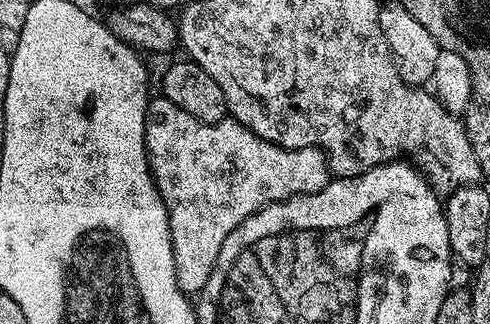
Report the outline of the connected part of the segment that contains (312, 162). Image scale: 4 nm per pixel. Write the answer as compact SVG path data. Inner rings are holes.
M165 97L151 98L146 107L146 152L150 158L150 172L168 213L176 281L180 289L191 297L201 293L208 277L212 277L220 248L224 241L228 241L228 233L232 233L236 225L269 203L279 203L294 195L316 193L332 179L326 154L318 147L288 149L269 143L233 117L221 119L218 123L199 123L192 113L184 113L184 109L172 105L172 101Z

